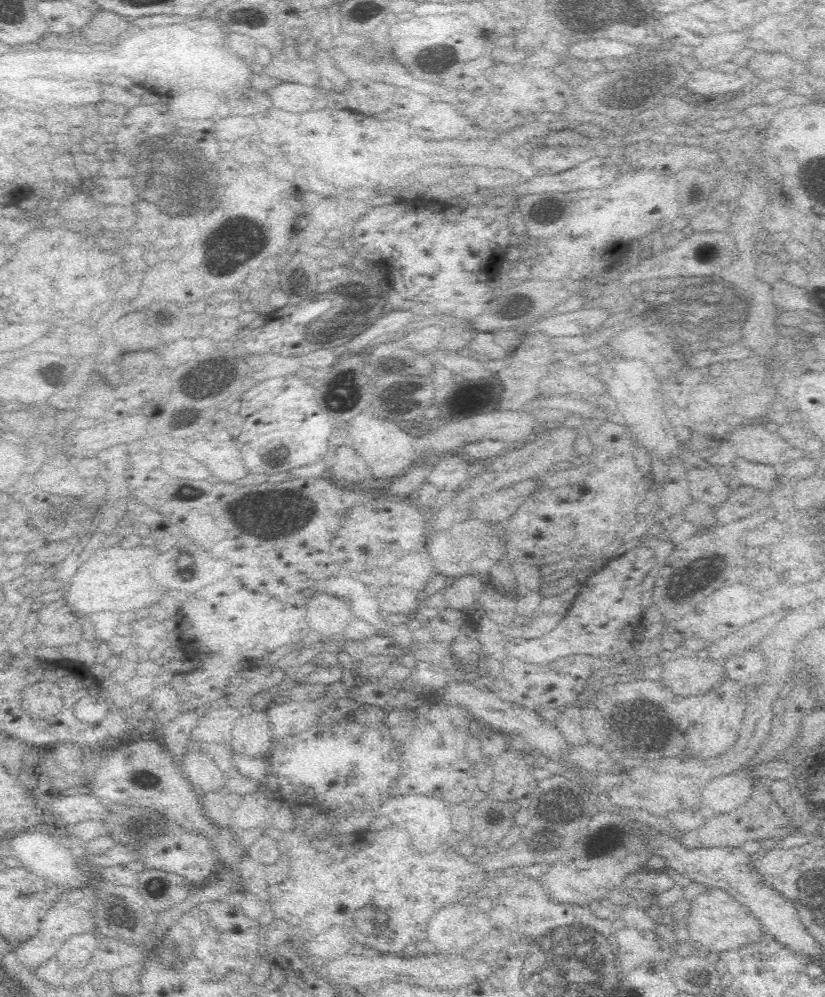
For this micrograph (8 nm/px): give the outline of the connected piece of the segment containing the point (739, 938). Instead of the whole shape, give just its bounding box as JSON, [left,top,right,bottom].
[686,890,760,952]

